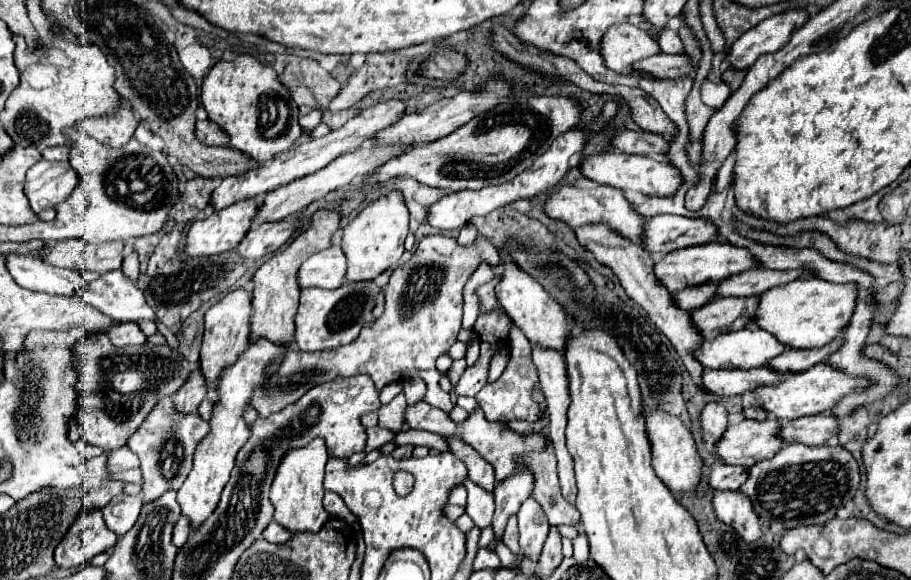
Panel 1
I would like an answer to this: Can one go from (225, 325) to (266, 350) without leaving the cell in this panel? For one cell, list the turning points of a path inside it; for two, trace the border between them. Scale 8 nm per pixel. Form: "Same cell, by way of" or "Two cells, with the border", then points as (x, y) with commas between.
Two cells, with the border (215, 388), (222, 369), (232, 365), (248, 348), (251, 340)

